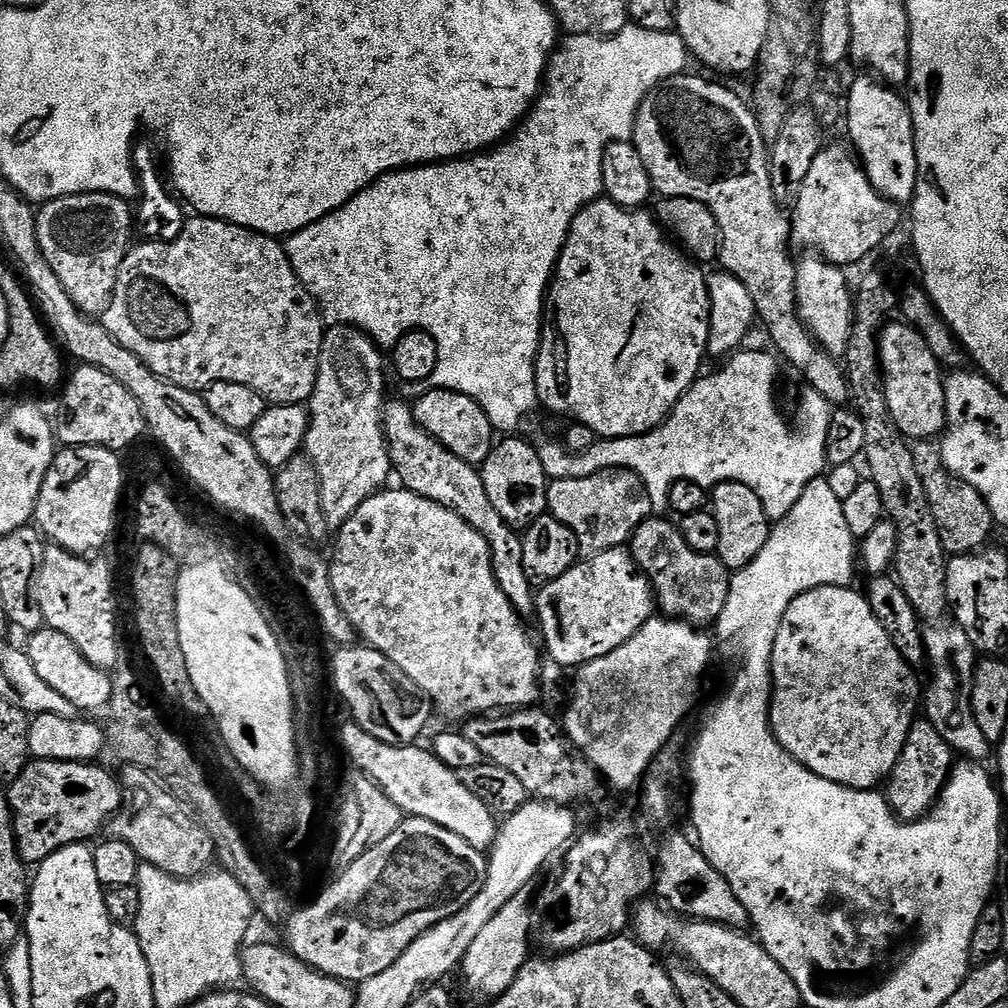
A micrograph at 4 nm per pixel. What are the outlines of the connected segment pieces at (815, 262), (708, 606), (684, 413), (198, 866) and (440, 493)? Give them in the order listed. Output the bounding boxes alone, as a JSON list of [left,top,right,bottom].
[[796,254,854,357],[630,518,732,626],[535,348,834,521],[110,764,216,880],[384,399,538,618]]

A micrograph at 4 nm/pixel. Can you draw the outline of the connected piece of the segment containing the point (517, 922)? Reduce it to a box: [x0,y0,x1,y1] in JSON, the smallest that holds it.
[462,895,534,998]

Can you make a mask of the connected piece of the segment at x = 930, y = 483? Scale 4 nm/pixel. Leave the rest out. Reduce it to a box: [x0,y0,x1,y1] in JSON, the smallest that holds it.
[924,470,994,557]

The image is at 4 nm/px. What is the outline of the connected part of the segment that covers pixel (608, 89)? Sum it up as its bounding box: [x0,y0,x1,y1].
[287,26,690,434]

